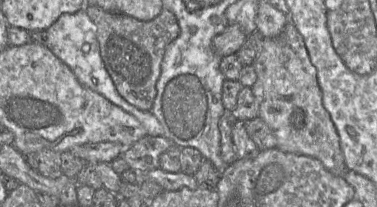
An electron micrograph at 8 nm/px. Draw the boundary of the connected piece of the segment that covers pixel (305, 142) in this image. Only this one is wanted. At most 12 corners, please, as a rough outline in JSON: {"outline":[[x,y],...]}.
{"outline":[[288,22],[252,64],[279,150],[346,173],[302,35]]}

